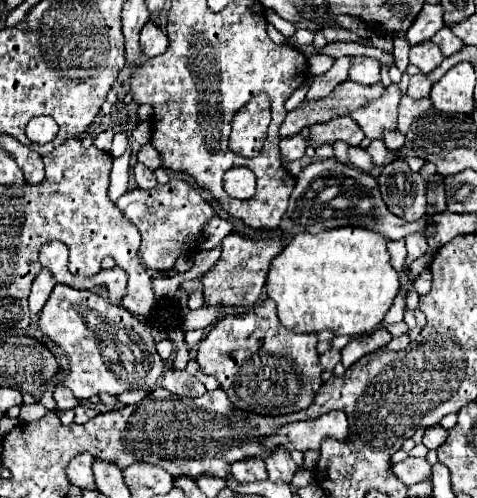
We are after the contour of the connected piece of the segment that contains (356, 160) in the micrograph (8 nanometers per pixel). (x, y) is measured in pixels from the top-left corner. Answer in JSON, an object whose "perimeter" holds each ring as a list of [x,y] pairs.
{"perimeter":[[[354,146],[348,148],[348,160],[350,160],[352,166],[356,166],[356,168],[360,168],[364,172],[372,170],[372,158],[370,158],[370,154],[366,150],[358,148],[358,146],[356,148]]]}

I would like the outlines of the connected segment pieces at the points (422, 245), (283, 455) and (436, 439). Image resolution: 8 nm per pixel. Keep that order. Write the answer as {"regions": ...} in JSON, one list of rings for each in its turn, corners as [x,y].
{"regions":[[[[410,234],[410,236],[406,236],[406,248],[408,248],[408,258],[406,258],[406,270],[408,270],[408,266],[416,258],[420,258],[420,256],[424,256],[428,252],[426,236],[424,234]]],[[[278,446],[278,450],[274,450],[266,458],[266,468],[268,468],[270,478],[280,478],[284,482],[290,482],[294,472],[298,470],[298,466],[290,458],[290,452],[286,448],[282,448],[282,446]]],[[[438,424],[438,426],[426,428],[426,434],[424,434],[422,442],[424,442],[426,448],[438,448],[446,440],[446,436],[448,436],[448,430]]]]}

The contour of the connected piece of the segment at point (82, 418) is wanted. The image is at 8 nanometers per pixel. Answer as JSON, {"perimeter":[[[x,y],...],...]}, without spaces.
{"perimeter":[[[84,404],[76,406],[76,408],[74,408],[74,412],[76,412],[76,418],[74,418],[74,422],[76,422],[76,424],[86,424],[90,418],[94,418],[94,416],[98,414],[96,410],[92,410],[90,406],[84,406]]]}

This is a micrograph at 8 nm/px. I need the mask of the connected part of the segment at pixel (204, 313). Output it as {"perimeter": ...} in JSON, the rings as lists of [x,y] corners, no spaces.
{"perimeter":[[[202,306],[200,310],[190,310],[184,318],[182,318],[182,324],[180,328],[182,330],[196,330],[196,328],[208,328],[214,318],[218,318],[222,308],[206,308]]]}

